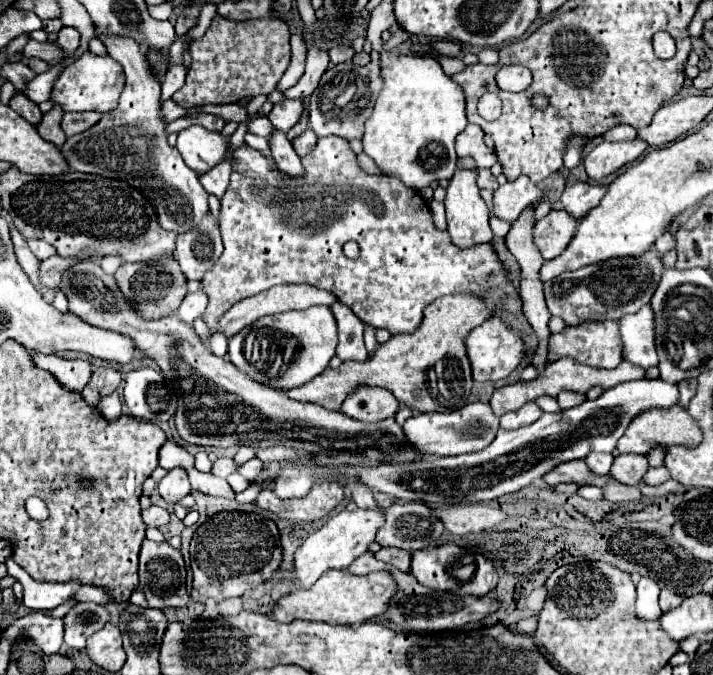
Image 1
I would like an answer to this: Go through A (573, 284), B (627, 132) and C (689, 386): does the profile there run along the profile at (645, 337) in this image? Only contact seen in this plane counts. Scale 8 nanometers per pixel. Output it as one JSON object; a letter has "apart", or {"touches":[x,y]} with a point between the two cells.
{"A":{"touches":[634,313]},"B":"apart","C":"apart"}

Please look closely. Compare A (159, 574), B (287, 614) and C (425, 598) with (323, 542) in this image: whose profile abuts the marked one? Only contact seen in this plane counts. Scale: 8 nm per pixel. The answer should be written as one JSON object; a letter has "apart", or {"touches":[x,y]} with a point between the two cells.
{"A":"apart","B":{"touches":[320,578]},"C":{"touches":[356,558]}}

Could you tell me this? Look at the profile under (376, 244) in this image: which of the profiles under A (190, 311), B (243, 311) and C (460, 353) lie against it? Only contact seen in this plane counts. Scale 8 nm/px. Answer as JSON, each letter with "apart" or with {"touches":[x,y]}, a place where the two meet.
{"A":{"touches":[207,301]},"B":{"touches":[271,287]},"C":{"touches":[441,297]}}

